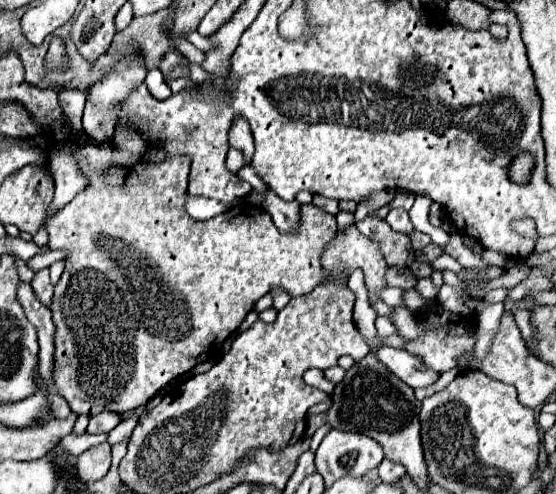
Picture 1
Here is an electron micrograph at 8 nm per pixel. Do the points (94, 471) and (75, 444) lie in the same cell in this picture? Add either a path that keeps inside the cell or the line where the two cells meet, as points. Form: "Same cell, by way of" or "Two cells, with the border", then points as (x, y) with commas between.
Two cells, with the border (74, 460), (77, 459), (79, 455), (81, 455), (81, 453), (87, 451), (87, 449), (90, 449), (91, 447), (100, 445), (101, 443), (107, 441)

